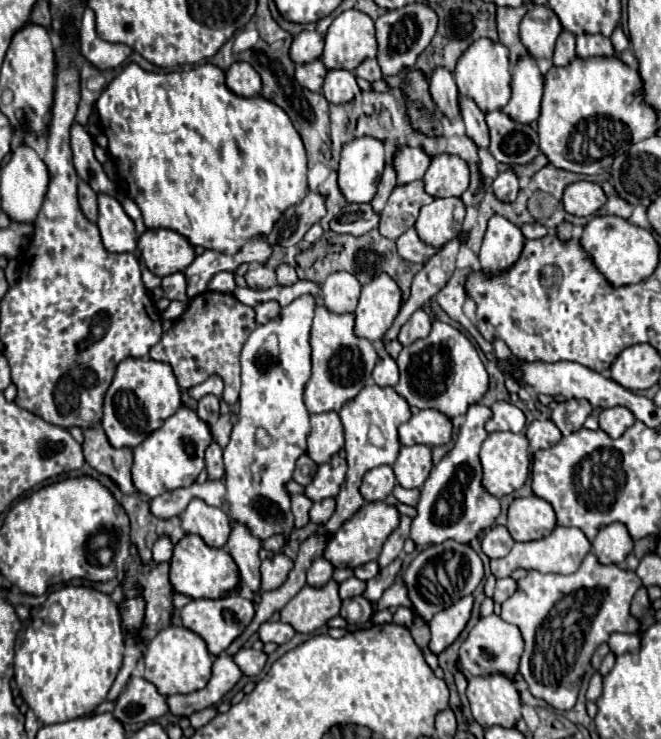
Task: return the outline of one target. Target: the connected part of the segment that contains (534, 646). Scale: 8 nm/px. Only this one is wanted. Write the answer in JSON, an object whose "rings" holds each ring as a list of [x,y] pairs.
{"rings":[[[593,552],[585,556],[579,570],[573,574],[543,574],[539,570],[527,570],[527,576],[517,580],[517,592],[503,602],[501,618],[505,622],[515,624],[525,640],[525,652],[521,656],[521,668],[525,682],[529,684],[529,690],[535,698],[545,700],[557,710],[571,710],[575,706],[581,678],[585,674],[585,668],[591,664],[591,656],[597,650],[599,644],[607,642],[613,632],[625,632],[635,634],[639,632],[641,622],[631,616],[629,604],[635,596],[635,592],[643,586],[641,578],[633,570],[623,570],[617,564],[601,564]]]}

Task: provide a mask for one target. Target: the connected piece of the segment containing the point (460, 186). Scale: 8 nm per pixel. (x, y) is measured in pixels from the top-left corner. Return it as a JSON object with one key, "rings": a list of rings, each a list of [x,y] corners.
{"rings":[[[439,154],[425,172],[425,192],[437,198],[461,196],[469,188],[469,166],[455,154]]]}

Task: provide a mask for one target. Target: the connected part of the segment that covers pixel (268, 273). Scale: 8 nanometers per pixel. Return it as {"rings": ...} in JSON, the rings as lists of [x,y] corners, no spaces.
{"rings":[[[251,266],[245,274],[245,280],[247,280],[247,286],[253,288],[253,290],[267,290],[267,288],[273,288],[277,284],[277,278],[275,278],[275,270],[267,268],[267,266]]]}

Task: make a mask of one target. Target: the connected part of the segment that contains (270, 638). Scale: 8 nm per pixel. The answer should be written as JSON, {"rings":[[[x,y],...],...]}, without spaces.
{"rings":[[[269,620],[269,622],[261,624],[261,628],[259,628],[259,638],[261,638],[263,642],[285,644],[285,642],[289,642],[293,636],[295,636],[293,626],[291,626],[291,624],[285,624],[285,622],[281,622],[281,620],[277,620],[277,622],[271,622],[271,620]]]}

